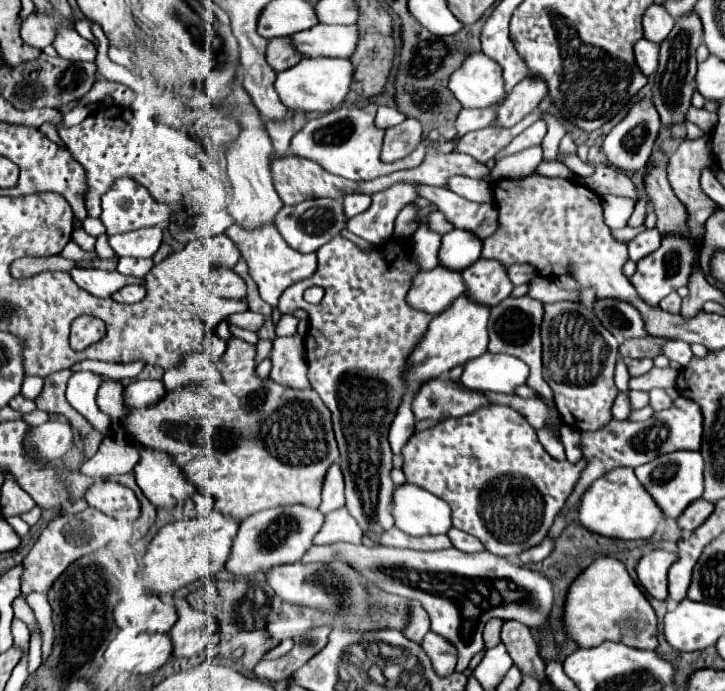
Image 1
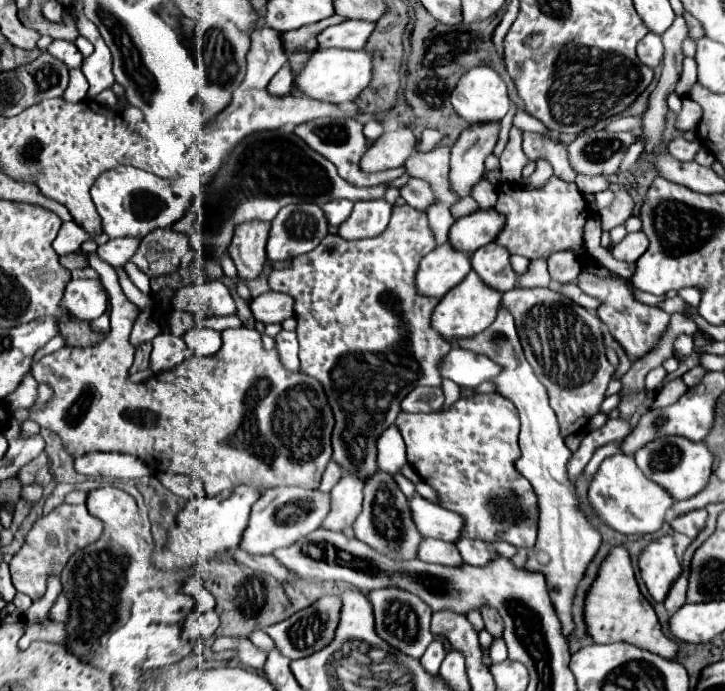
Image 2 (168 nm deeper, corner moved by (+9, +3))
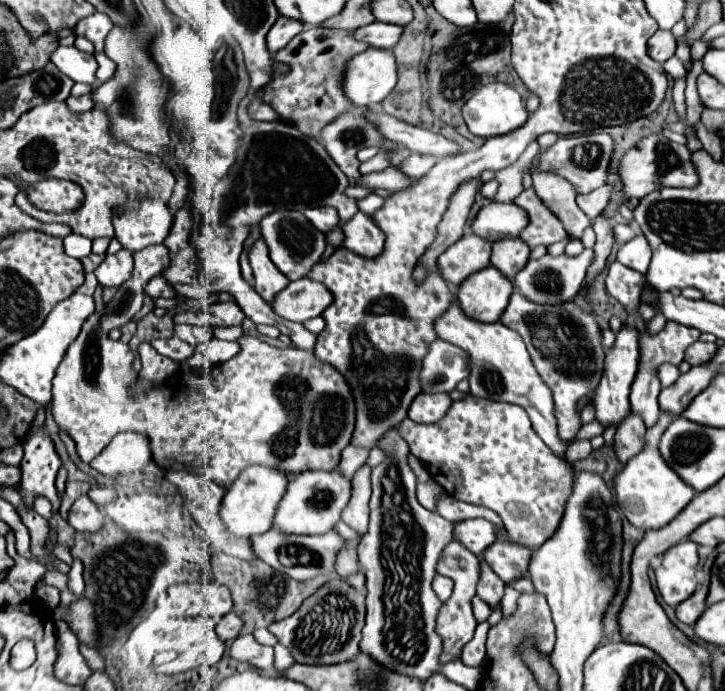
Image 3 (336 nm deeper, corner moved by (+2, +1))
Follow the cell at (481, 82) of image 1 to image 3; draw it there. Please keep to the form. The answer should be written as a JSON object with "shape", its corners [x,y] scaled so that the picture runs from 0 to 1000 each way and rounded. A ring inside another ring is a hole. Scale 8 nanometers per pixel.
{"shape":[[[680,119],[680,122],[669,122],[669,127],[661,127],[641,148],[641,153],[639,153],[639,171],[641,171],[647,188],[655,197],[674,200],[674,197],[686,197],[686,194],[705,191],[705,188],[716,185],[719,179],[724,179],[727,159],[724,159],[721,145],[719,145],[719,139],[713,136],[710,127],[705,127],[697,119]]]}

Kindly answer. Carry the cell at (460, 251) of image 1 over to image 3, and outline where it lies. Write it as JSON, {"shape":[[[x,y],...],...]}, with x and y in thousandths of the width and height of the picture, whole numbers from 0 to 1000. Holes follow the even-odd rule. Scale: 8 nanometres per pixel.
{"shape":[[[677,292],[661,304],[650,333],[674,350],[686,350],[694,344],[713,344],[727,321],[727,310],[719,307],[713,295]]]}

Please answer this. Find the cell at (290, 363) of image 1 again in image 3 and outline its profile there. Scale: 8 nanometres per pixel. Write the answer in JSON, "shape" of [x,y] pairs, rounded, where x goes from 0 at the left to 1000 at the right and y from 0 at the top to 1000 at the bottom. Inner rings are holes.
{"shape":[[[385,460],[382,466],[382,475],[388,478],[388,483],[396,483],[404,495],[404,501],[415,504],[415,507],[423,507],[423,509],[432,509],[432,501],[434,501],[434,483],[429,483],[426,478],[421,478],[415,469],[410,466],[399,466],[393,460]]]}

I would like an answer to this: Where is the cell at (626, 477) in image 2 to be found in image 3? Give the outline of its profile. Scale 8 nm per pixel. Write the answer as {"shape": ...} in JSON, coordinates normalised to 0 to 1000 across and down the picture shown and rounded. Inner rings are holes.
{"shape":[[[912,596],[906,614],[901,619],[895,619],[895,634],[901,634],[895,640],[895,645],[873,660],[873,666],[868,666],[868,671],[862,671],[846,692],[846,706],[848,706],[848,718],[851,718],[851,732],[862,741],[862,750],[884,764],[884,767],[909,767],[914,761],[920,761],[956,721],[956,706],[948,703],[912,663],[909,651],[906,651],[906,637],[912,634],[912,628],[917,625],[920,614],[928,608],[931,602],[923,602],[917,596]]]}

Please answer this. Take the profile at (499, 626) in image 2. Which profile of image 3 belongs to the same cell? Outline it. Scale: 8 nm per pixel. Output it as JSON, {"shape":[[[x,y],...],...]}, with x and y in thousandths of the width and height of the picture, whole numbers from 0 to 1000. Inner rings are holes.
{"shape":[[[663,813],[663,839],[658,848],[658,863],[677,880],[686,880],[688,868],[694,865],[694,851],[697,842],[680,825],[674,825],[669,813]]]}

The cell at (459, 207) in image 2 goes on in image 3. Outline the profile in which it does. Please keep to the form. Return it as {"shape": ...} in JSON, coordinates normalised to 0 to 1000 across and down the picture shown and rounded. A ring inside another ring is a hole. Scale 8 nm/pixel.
{"shape":[[[735,204],[726,214],[710,237],[683,249],[683,258],[688,260],[688,275],[680,287],[672,287],[674,292],[708,292],[721,278],[721,255],[728,240],[732,240],[735,229],[745,220],[741,204]]]}

